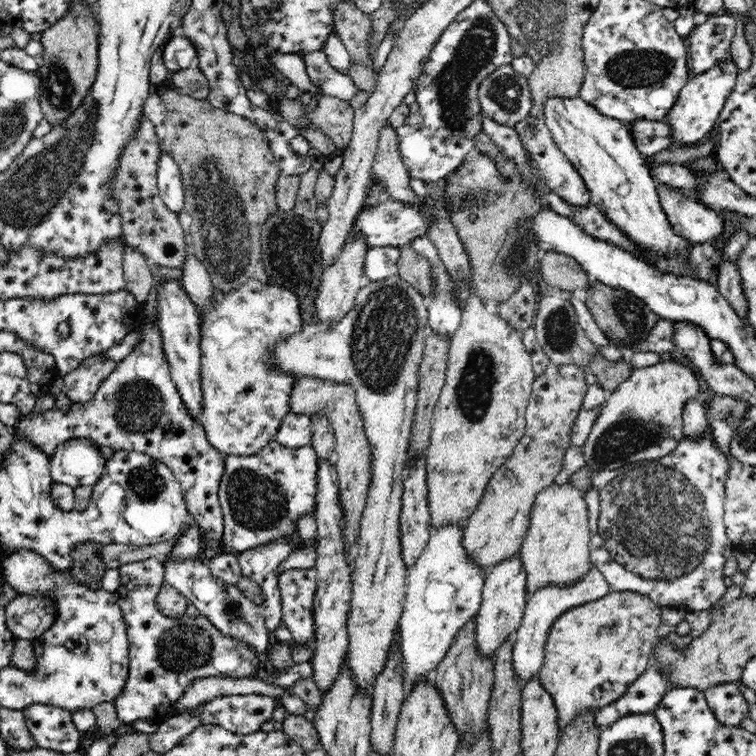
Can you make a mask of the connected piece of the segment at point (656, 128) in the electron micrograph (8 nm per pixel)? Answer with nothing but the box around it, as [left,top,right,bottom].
[625,119,673,156]

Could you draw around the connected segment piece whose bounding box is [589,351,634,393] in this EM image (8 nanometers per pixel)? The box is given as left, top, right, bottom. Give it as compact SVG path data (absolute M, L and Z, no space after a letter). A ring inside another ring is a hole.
M600 351L596 352L589 367L592 374L598 379L597 384L609 393L618 389L622 382L628 380L634 370L632 362L628 364L623 359L618 363L610 362Z

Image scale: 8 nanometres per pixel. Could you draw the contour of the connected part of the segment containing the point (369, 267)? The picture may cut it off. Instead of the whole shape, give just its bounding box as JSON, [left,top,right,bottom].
[363,247,401,282]

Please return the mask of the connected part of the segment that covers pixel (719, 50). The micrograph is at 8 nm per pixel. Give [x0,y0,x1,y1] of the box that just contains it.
[686,12,737,74]

